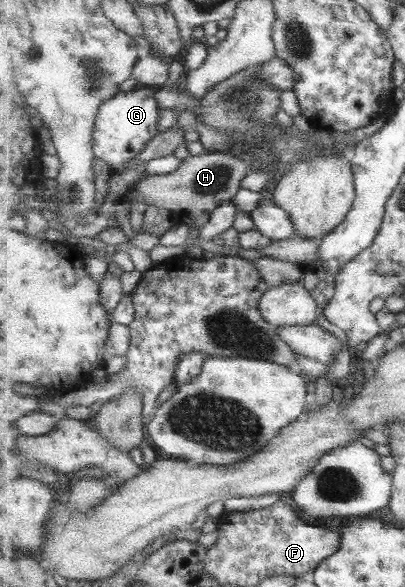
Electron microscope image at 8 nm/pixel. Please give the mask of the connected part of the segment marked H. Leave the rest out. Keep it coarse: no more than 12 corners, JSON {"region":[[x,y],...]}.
{"region":[[217,151],[134,187],[174,224],[210,223],[253,162]]}

